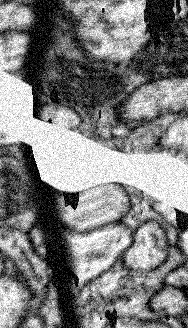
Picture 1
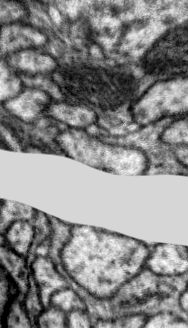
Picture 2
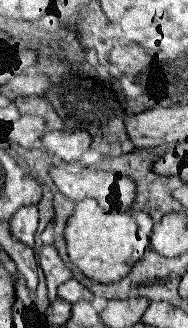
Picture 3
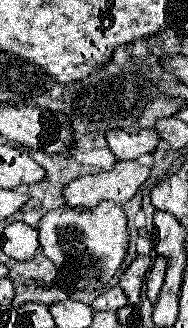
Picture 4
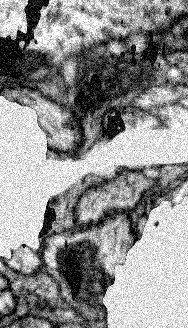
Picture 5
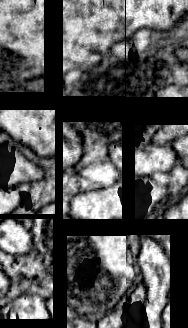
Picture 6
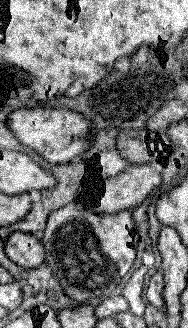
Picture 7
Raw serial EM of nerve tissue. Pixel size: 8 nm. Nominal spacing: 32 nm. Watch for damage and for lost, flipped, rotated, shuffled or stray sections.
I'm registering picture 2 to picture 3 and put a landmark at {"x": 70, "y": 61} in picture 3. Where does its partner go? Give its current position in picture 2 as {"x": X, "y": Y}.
{"x": 71, "y": 55}

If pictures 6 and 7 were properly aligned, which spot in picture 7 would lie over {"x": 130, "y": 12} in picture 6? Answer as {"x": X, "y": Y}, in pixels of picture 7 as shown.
{"x": 130, "y": 25}

